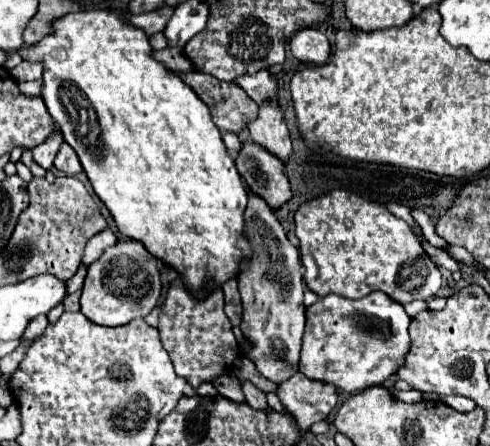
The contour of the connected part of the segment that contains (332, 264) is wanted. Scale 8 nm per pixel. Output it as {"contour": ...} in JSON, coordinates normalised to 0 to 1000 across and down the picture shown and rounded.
{"contour":[[[684,424],[614,455],[602,478],[602,513],[622,594],[618,626],[655,666],[684,657],[708,670],[737,670],[761,652],[782,652],[827,684],[843,670],[884,666],[900,648],[896,599],[863,563],[839,509],[798,482],[778,455]]]}

